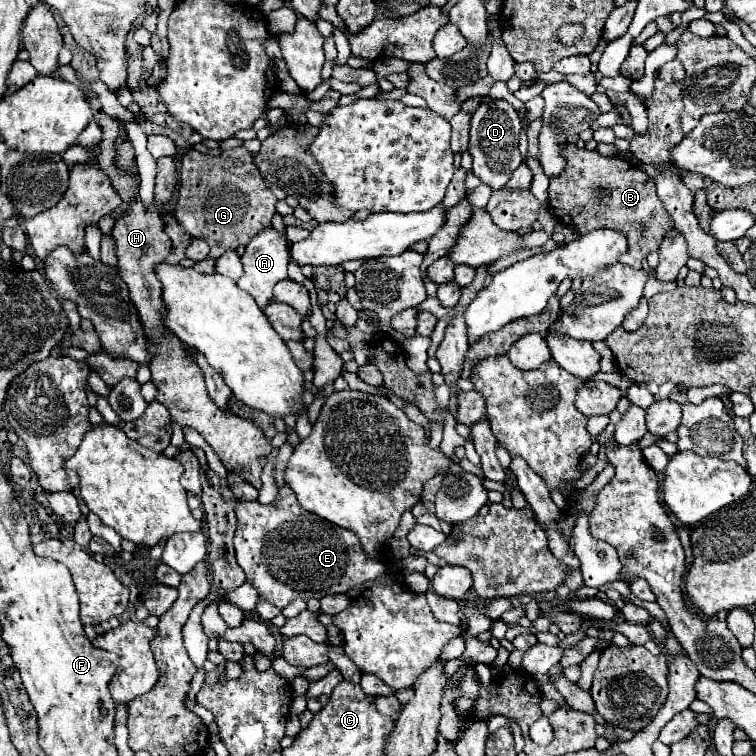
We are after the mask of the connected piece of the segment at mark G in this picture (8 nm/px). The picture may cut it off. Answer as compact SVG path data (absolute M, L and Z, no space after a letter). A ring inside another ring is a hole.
M244 147L228 149L220 155L202 155L194 149L186 151L180 161L180 185L174 215L182 229L204 239L210 245L210 257L218 259L224 251L248 245L256 231L272 225L276 213L276 197L260 179L252 155Z

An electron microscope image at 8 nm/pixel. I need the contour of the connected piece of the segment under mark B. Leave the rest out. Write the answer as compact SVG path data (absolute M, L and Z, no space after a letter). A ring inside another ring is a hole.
M562 145L562 155L566 157L566 167L560 175L550 177L548 187L548 207L554 213L554 217L562 225L574 227L580 235L600 227L612 227L622 231L632 245L632 253L622 255L620 263L630 265L634 269L642 269L642 259L652 249L660 247L668 231L668 221L670 229L674 227L662 201L656 195L654 181L640 167L632 165L620 155L604 157L596 151L578 149L572 145ZM596 187L606 187L608 193L600 195L596 193Z

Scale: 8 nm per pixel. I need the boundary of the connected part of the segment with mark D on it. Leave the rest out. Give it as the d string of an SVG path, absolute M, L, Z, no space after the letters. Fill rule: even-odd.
M492 97L490 101L484 101L472 115L470 123L470 155L474 157L472 173L486 185L490 185L494 191L502 189L512 171L522 163L518 153L518 135L520 135L520 117L514 105L510 105L506 99Z

